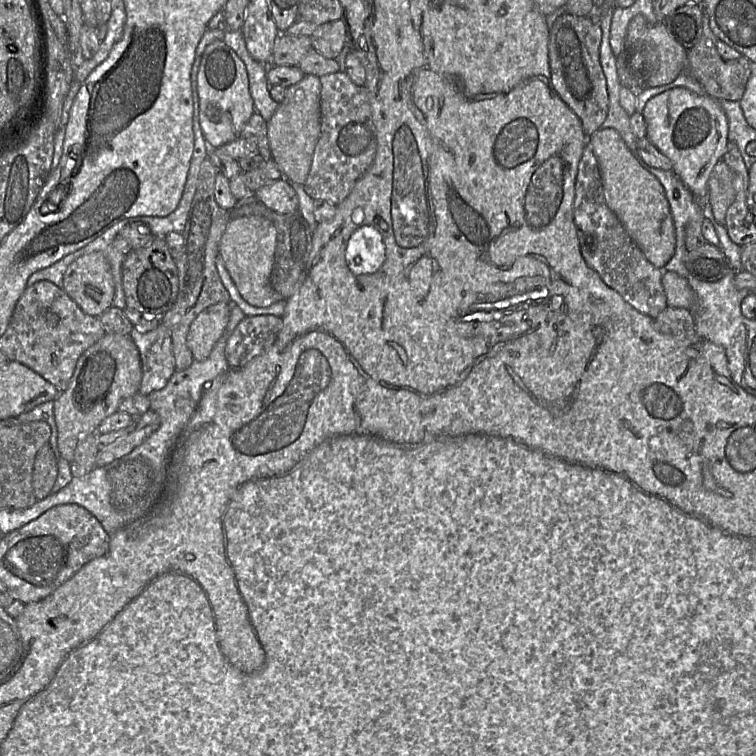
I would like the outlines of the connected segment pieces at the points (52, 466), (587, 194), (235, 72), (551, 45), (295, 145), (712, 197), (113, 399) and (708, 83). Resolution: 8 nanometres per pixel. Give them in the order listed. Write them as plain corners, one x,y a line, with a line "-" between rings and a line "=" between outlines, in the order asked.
45,444
36,454
33,466
32,485
37,501
52,493
57,475
57,457
50,445
=
589,145
583,150
575,182
573,211
581,255
602,281
632,307
651,318
668,307
662,286
663,269
653,266
607,207
597,160
=
223,40
209,44
198,72
200,125
205,140
212,148
219,148
241,136
241,131
255,113
249,90
248,72
244,62
=
565,13
549,29
548,55
551,83
562,101
578,116
587,137
606,119
609,96
600,62
601,28
593,17
=
305,75
301,81
286,89
286,95
278,109
268,121
268,138
272,159
279,165
284,178
290,183
304,184
312,163
314,150
321,131
321,81
318,76
=
723,160
718,161
708,179
707,203
715,220
724,225
726,212
736,198
734,174
=
105,334
89,347
77,360
67,388
54,400
54,419
57,427
57,445
60,457
69,463
74,459
77,444
82,436
97,432
100,423
118,411
122,400
139,391
142,378
139,351
129,335
=
703,8
702,33
699,41
687,51
687,72
706,91
706,94
716,100
740,101
751,74
752,62
744,57
733,60
724,60
717,52
715,43
718,38
709,25
709,18

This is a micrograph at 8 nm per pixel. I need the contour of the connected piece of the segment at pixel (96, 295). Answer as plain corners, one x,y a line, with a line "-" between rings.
101,252
83,255
73,261
64,273
64,291
93,317
100,317
113,306
115,283
111,266

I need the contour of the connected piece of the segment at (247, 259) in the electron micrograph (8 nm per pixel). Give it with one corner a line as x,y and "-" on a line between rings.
242,216
233,218
225,229
220,241
219,254
241,296
250,305
269,307
280,300
287,300
271,284
276,246
276,227
265,217

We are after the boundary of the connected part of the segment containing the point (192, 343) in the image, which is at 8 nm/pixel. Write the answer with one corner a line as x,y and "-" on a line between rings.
220,302
203,310
191,323
186,343
195,361
206,360
224,334
231,312
231,304

